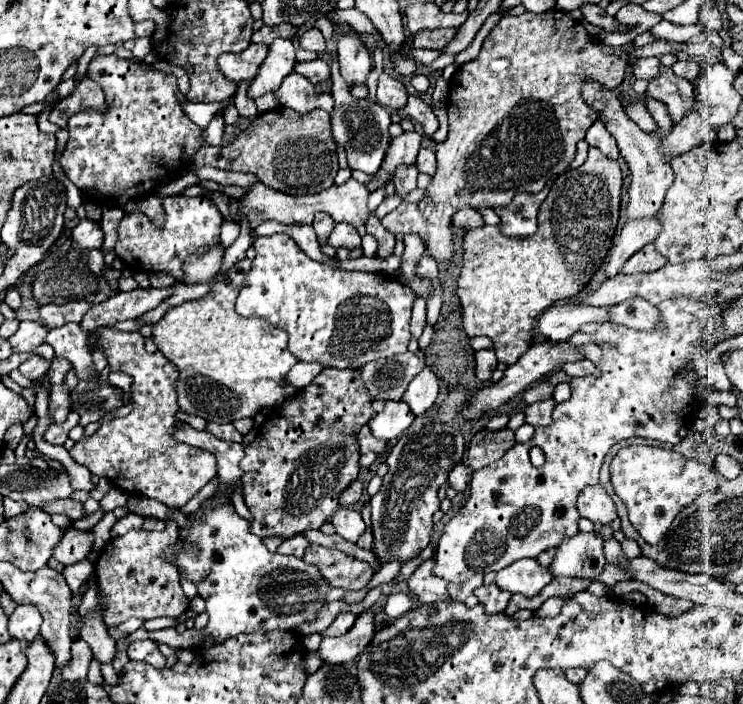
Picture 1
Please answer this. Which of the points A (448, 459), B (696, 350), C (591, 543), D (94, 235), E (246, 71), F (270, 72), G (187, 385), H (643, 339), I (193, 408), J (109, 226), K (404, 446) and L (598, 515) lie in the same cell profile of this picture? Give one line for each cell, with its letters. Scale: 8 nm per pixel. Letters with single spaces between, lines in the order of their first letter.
A K
B H
C
D
E
F
G I
J
L

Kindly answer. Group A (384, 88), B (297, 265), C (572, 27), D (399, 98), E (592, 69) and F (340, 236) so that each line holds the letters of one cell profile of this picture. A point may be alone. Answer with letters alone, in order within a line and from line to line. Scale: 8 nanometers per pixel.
A D
B
C E
F

